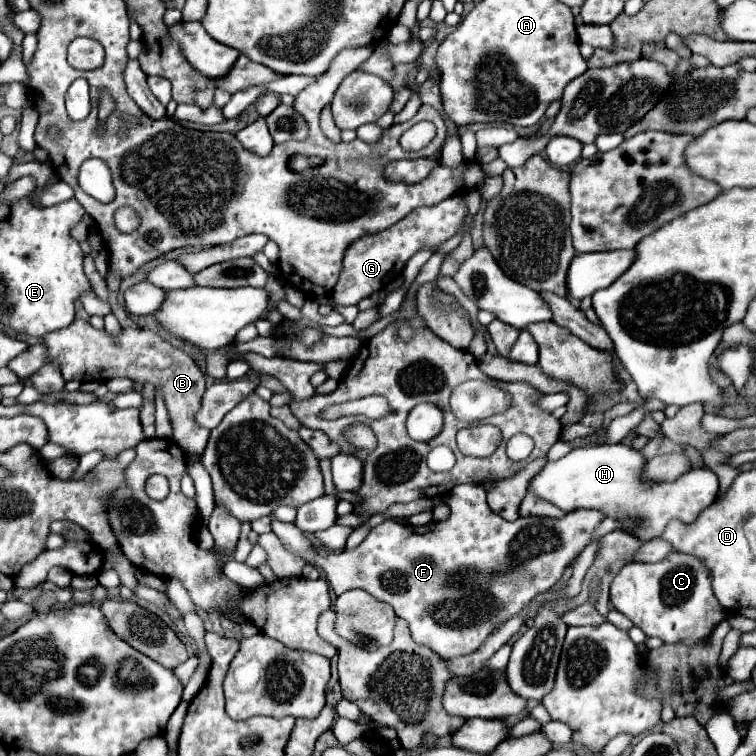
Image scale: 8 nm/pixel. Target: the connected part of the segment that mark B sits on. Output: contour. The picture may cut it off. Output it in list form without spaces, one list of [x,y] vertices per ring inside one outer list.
[[[74,320],[68,328],[56,330],[44,336],[52,364],[62,370],[66,380],[96,382],[110,378],[130,378],[140,384],[152,384],[164,396],[174,440],[186,454],[202,454],[210,436],[208,428],[196,424],[196,410],[200,410],[200,398],[206,390],[204,372],[198,364],[170,342],[162,340],[156,332],[146,328],[122,328],[116,338],[110,338],[106,330],[96,330],[90,322]]]

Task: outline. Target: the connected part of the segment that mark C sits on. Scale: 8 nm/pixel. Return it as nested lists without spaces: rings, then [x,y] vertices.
[[[670,554],[668,558],[664,558],[662,562],[656,564],[644,564],[644,562],[632,562],[626,564],[618,576],[614,578],[612,586],[610,586],[610,604],[622,612],[624,616],[628,616],[634,626],[638,626],[646,636],[656,636],[662,642],[686,642],[686,644],[694,644],[700,642],[704,638],[710,636],[710,632],[714,630],[714,626],[726,618],[724,608],[720,606],[718,598],[712,592],[712,578],[710,572],[706,570],[706,566],[700,564],[700,560],[696,556],[690,554]]]

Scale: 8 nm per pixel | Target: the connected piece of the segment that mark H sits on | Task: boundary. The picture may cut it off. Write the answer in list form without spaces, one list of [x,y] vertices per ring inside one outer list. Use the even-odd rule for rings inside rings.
[[[600,444],[576,448],[558,462],[548,462],[530,482],[534,492],[570,512],[578,508],[600,510],[604,516],[620,520],[620,530],[638,540],[660,538],[670,520],[690,524],[708,508],[718,494],[718,476],[708,468],[694,468],[672,482],[656,482],[644,478],[646,458],[640,450],[626,444]]]

